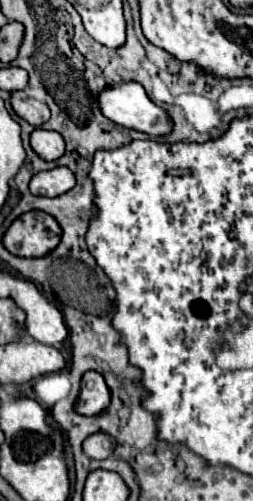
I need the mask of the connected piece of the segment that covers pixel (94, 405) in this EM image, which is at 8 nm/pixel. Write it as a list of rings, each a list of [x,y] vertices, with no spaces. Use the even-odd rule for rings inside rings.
[[[87,371],[81,381],[81,395],[75,403],[75,411],[79,415],[93,417],[97,413],[103,413],[109,407],[109,401],[109,387],[105,385],[103,375],[97,371]]]

